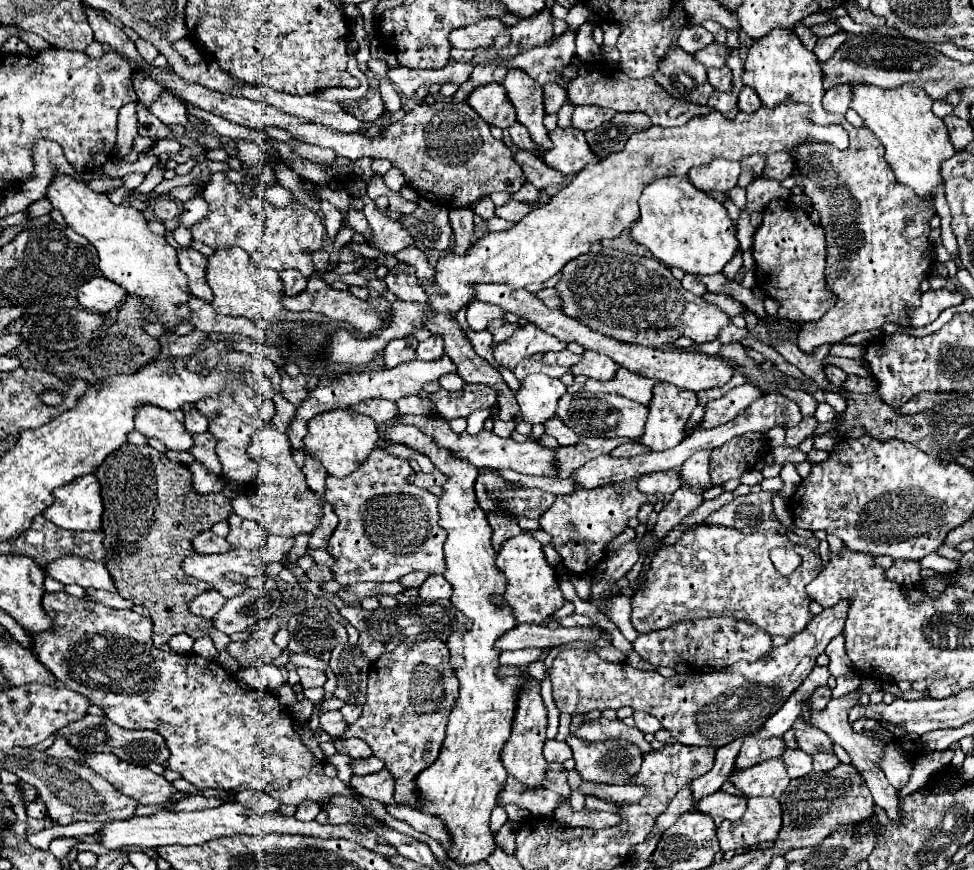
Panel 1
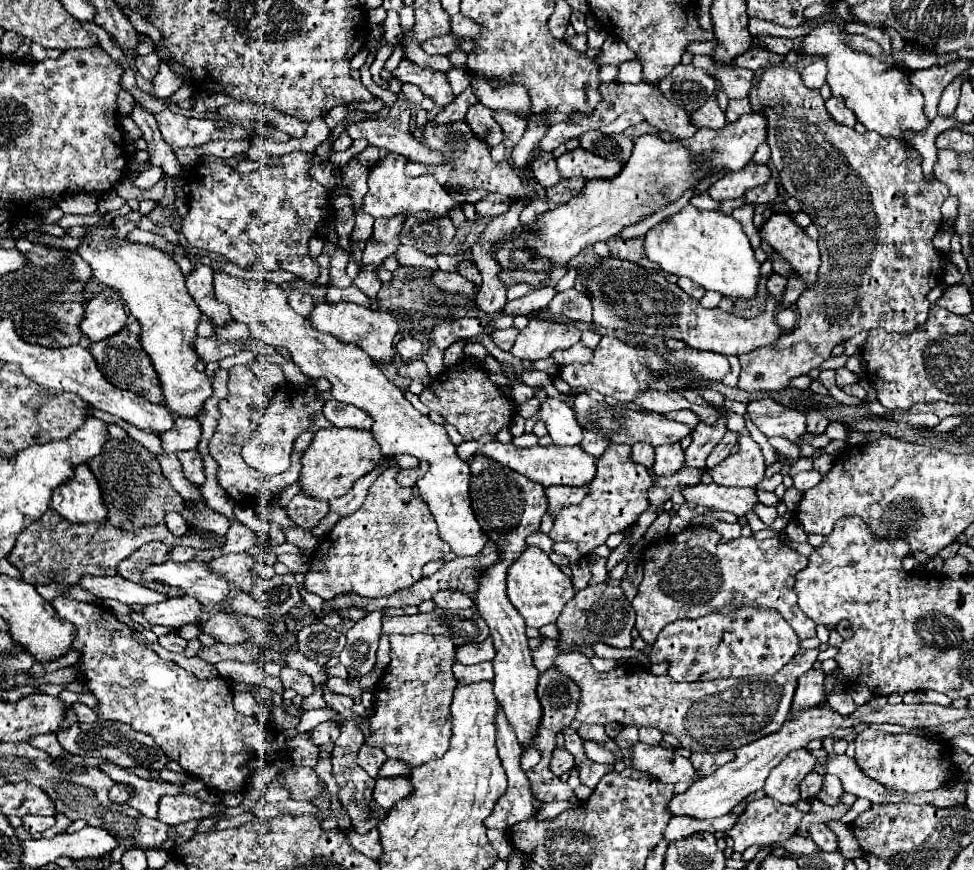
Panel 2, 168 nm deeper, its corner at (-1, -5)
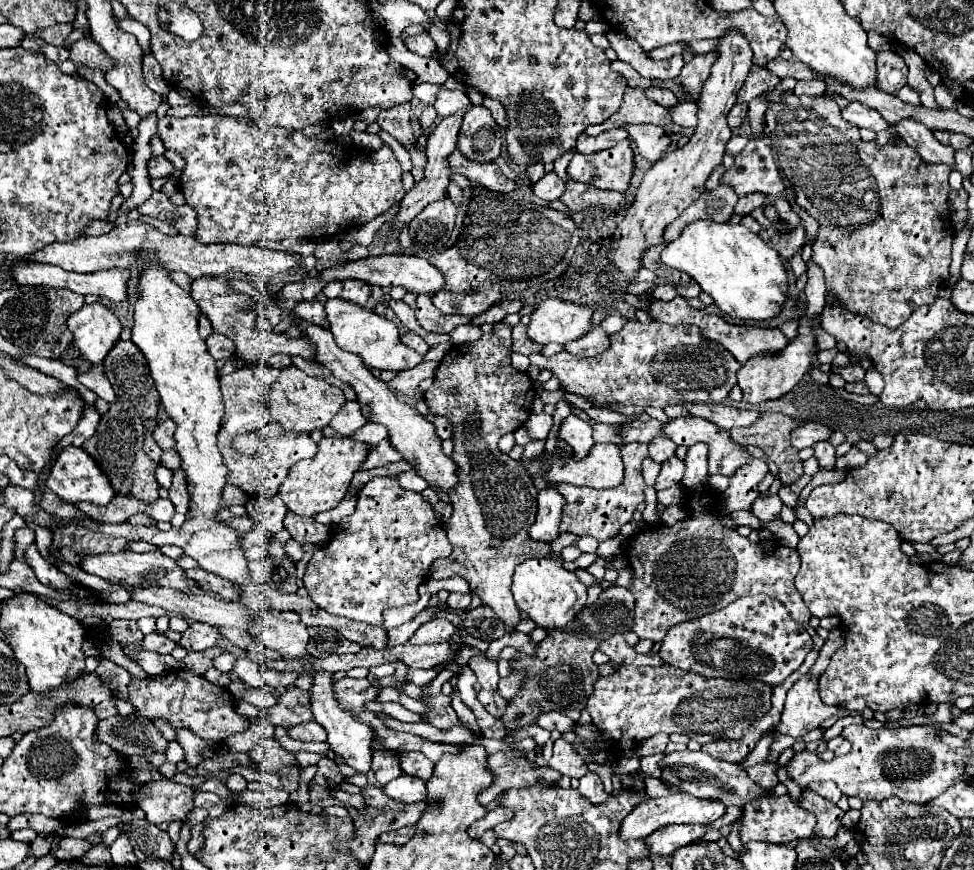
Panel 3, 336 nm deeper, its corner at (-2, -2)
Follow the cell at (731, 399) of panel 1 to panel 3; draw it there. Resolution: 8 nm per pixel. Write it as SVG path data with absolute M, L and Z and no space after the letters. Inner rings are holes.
M702 444L690 446L684 462L686 462L686 474L684 474L684 478L682 478L682 486L684 486L686 498L688 498L688 500L686 500L686 514L688 514L688 516L686 516L680 524L674 524L674 526L660 526L660 524L658 524L658 526L652 526L652 528L638 528L638 530L626 540L624 554L626 554L626 558L628 558L628 566L632 568L632 586L630 586L630 592L632 592L634 598L636 598L636 604L634 604L634 628L632 628L632 632L636 632L638 638L648 638L648 640L652 640L652 642L662 642L664 636L666 636L666 632L668 632L672 626L682 624L682 622L688 622L688 620L694 620L694 618L700 618L700 616L710 614L710 612L716 612L716 610L724 608L726 604L732 604L734 600L738 600L738 598L742 598L742 596L750 596L750 594L768 594L768 596L774 596L774 598L778 598L778 600L788 608L788 612L792 614L792 618L794 618L798 624L808 622L812 614L810 614L808 606L804 604L800 592L794 588L794 578L796 578L798 568L800 568L798 552L792 550L792 548L786 548L786 546L782 546L782 544L776 544L776 554L764 554L762 548L752 548L752 544L750 544L748 538L740 536L734 528L728 528L728 526L722 524L722 520L712 512L717 511L712 510L712 508L717 509L718 507L713 507L717 502L712 502L712 500L714 500L714 494L712 494L712 488L710 488L710 484L708 484L708 478L710 478L710 476L708 476L708 454L706 454L706 446L702 446Z

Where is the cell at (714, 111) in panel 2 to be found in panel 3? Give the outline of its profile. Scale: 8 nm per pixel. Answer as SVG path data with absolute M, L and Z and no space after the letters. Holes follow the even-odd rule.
M682 102L678 106L672 106L668 108L670 110L670 118L678 124L678 126L688 126L688 128L694 128L696 126L696 102Z

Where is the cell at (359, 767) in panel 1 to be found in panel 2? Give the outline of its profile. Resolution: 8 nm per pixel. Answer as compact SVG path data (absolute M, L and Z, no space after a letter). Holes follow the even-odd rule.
M387 759L379 771L379 777L397 777L397 775L409 775L409 773L411 769L405 763L397 759Z

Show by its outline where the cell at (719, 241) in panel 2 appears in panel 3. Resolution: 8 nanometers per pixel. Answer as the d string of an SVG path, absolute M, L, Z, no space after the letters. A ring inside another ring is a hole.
M710 220L694 222L684 228L684 232L678 240L666 244L660 258L666 266L690 274L700 284L700 288L712 296L714 304L730 318L738 318L738 320L776 318L782 312L782 306L788 298L788 274L786 274L784 260L780 258L780 254L774 248L770 248L766 242L762 242L762 238L758 234L750 232L742 224L716 224Z

